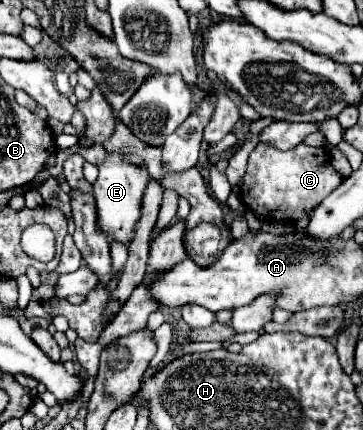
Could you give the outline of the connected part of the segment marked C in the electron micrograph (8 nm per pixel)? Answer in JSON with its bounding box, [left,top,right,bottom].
[240,142,342,223]

